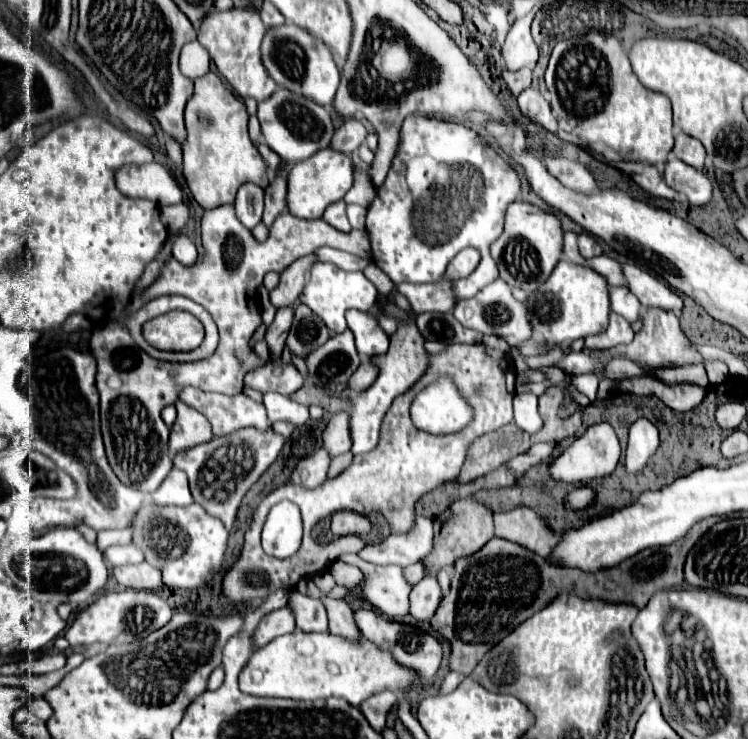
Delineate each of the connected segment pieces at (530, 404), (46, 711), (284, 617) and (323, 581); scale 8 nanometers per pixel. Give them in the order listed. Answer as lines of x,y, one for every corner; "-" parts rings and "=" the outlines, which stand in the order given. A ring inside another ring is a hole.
518,393
514,397
514,423
528,433
538,431
542,427
542,419
536,407
538,407
538,396
524,397
524,393
=
32,699
28,709
30,709
32,717
36,717
38,721
46,721
52,715
52,707
50,707
50,703
46,699
=
286,605
274,613
268,613
264,619
262,619
262,625
258,627
258,633
254,635
256,639
256,645
254,647
262,647
266,643
270,643
274,637
278,635
286,635
286,633
292,633
294,631
294,611
=
318,573
318,575
314,577
314,583
316,583
316,587
318,587
322,593
330,593
332,587
336,587
336,581
334,581
334,577
332,577
330,573

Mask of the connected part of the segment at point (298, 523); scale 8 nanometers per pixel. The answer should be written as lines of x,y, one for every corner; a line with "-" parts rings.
280,501
268,513
262,529
262,549
268,555
296,555
302,543
302,517
298,505

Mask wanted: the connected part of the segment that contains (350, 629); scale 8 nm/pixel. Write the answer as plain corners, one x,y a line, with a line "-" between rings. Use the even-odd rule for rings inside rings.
322,597
322,603
328,611
330,633
342,635
342,637
358,637
360,635
358,627
354,625
354,619
352,619
352,609
344,599

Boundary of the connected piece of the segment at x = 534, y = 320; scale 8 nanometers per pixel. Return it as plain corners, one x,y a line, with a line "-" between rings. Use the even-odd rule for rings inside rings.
562,259
546,283
542,283
528,299
528,319
534,333
540,333
548,343
564,343
564,341
576,341
580,337
596,335
606,329
608,321
608,283
602,279
602,275
594,273
592,269
586,269
582,265
574,265
566,259

